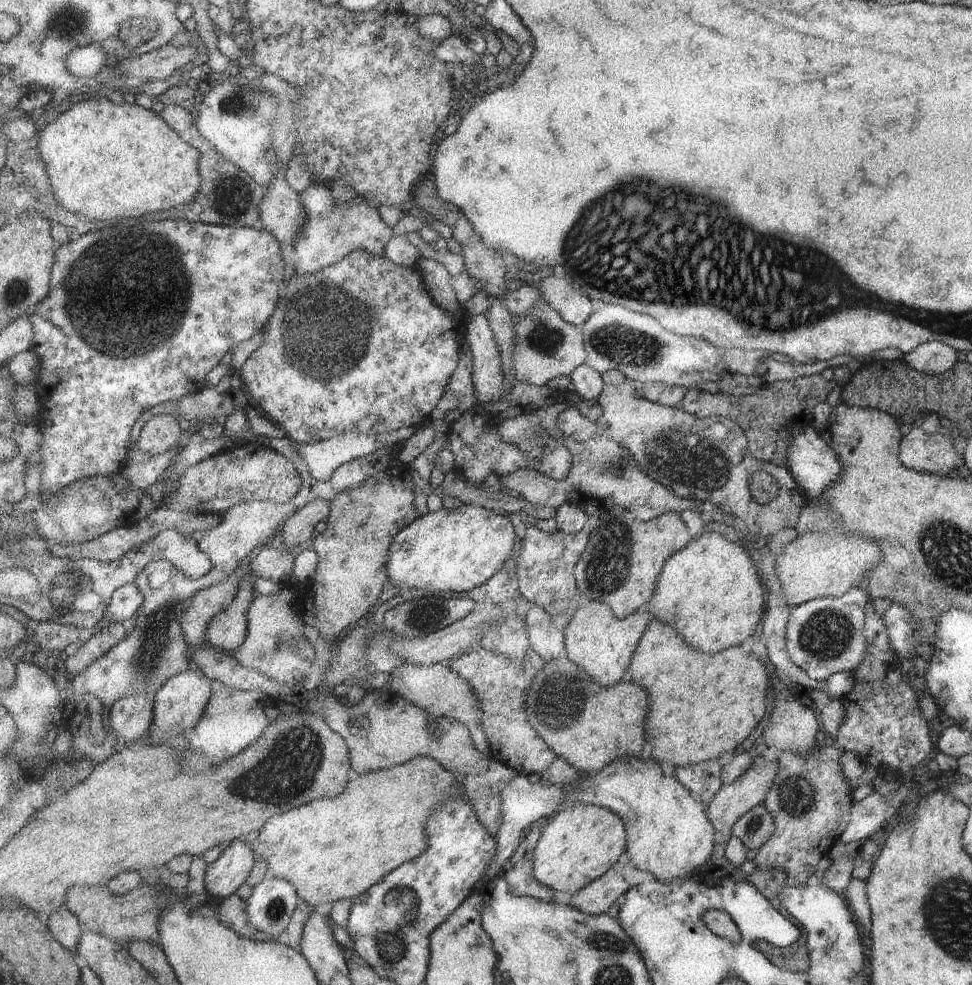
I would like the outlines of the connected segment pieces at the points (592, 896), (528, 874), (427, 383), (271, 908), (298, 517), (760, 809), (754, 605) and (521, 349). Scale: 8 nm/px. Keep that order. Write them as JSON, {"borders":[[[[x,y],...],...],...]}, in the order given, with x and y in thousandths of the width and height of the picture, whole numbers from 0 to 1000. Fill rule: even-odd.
{"borders":[[[[634,878],[619,891],[607,897],[605,902],[601,902],[597,908],[590,910],[587,919],[611,930],[628,926],[630,920],[649,903],[638,880]]],[[[562,834],[551,835],[544,842],[543,853],[538,853],[537,858],[519,878],[515,887],[526,898],[526,906],[534,910],[547,910],[560,916],[572,914],[572,904],[560,899],[550,888],[550,865],[556,853],[560,851]]],[[[366,254],[352,266],[340,270],[325,278],[315,280],[302,280],[294,295],[291,295],[291,304],[275,329],[276,335],[272,339],[272,349],[265,357],[259,359],[259,363],[246,376],[250,387],[255,392],[260,408],[264,408],[274,418],[276,423],[284,426],[294,435],[297,444],[305,450],[325,451],[331,447],[340,447],[343,443],[365,439],[378,442],[407,439],[418,434],[435,434],[445,422],[445,418],[452,414],[453,407],[459,402],[459,394],[471,376],[471,370],[475,365],[475,353],[481,347],[481,330],[484,321],[476,315],[465,319],[461,313],[455,313],[444,301],[436,276],[432,269],[417,271],[416,268],[407,268],[399,260],[391,262],[385,260],[379,254]],[[321,296],[325,296],[325,307],[319,307]]],[[[277,888],[255,914],[259,940],[276,955],[293,953],[300,929],[311,913],[300,894]]],[[[328,506],[325,510],[316,510],[314,513],[295,528],[292,532],[293,550],[298,556],[306,552],[317,550],[321,544],[321,540],[325,538],[325,534],[329,530],[336,531],[341,524],[341,512],[337,512],[335,518],[335,510],[333,506]]],[[[778,817],[773,823],[764,826],[756,835],[753,847],[759,851],[769,862],[779,862],[786,859],[797,843],[795,828],[784,817]]],[[[725,537],[716,550],[687,568],[671,607],[671,614],[675,617],[673,626],[691,631],[691,636],[695,634],[706,650],[724,662],[741,662],[757,654],[770,654],[770,650],[774,650],[776,642],[783,636],[786,617],[789,615],[787,595],[780,585],[780,578],[770,555],[759,554],[748,541]]],[[[564,306],[556,307],[543,320],[535,322],[533,329],[526,329],[533,341],[530,376],[537,387],[556,393],[577,382],[586,382],[605,369],[606,359],[599,332],[586,329]]]]}

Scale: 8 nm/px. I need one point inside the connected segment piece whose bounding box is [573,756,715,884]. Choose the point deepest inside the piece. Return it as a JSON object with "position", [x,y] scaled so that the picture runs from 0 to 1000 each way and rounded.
{"position":[688,849]}

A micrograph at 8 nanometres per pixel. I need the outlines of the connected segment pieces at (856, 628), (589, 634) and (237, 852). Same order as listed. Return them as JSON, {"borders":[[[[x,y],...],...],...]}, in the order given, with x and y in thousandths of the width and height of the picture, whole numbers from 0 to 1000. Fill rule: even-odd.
{"borders":[[[[884,595],[874,597],[868,605],[835,608],[814,617],[809,634],[809,658],[814,671],[842,692],[859,683],[881,680],[891,660],[889,634],[894,609],[888,595]]],[[[616,609],[603,612],[605,613],[597,616],[580,640],[583,646],[584,668],[591,674],[596,674],[597,678],[601,678],[607,686],[611,686],[616,698],[634,696],[647,685],[650,670],[673,626],[662,618],[639,628],[627,613]]],[[[242,853],[223,874],[214,878],[210,902],[215,911],[234,913],[257,893],[264,878],[261,858]]]]}

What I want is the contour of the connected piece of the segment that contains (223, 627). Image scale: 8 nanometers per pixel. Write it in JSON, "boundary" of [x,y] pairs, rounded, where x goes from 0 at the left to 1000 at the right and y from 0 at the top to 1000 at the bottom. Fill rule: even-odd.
{"boundary":[[[253,587],[237,617],[220,627],[214,640],[216,655],[239,664],[243,664],[251,656],[257,644],[255,622],[264,606],[261,592]]]}

